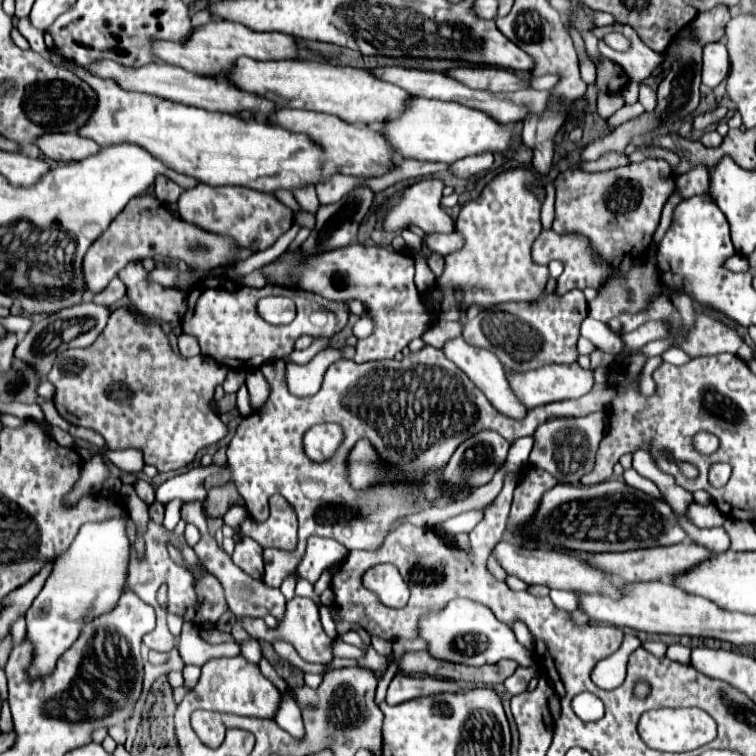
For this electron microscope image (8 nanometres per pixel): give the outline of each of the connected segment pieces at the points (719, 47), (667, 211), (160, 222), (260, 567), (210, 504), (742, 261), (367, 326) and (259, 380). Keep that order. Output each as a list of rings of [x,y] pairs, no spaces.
[[[721,42],[707,44],[703,50],[703,84],[709,88],[717,88],[729,72],[727,50]]]
[[[673,194],[673,196],[669,198],[669,202],[663,207],[660,222],[655,231],[657,232],[657,244],[663,239],[665,232],[671,225],[675,204],[679,204],[679,196],[677,196],[677,194]]]
[[[137,196],[133,198],[127,208],[115,220],[109,224],[109,228],[91,244],[91,248],[85,254],[83,270],[87,288],[91,292],[103,290],[113,276],[131,260],[145,260],[155,256],[167,256],[175,260],[185,260],[191,268],[203,268],[211,270],[221,264],[225,264],[233,254],[237,254],[239,260],[245,260],[251,252],[249,250],[237,250],[231,240],[225,236],[209,234],[193,224],[183,224],[183,220],[173,218],[167,212],[167,206],[161,204],[157,198],[151,196]]]
[[[241,536],[235,544],[233,552],[233,562],[247,572],[251,578],[261,580],[264,574],[263,548],[247,536]]]
[[[227,482],[223,488],[213,488],[209,496],[203,500],[203,508],[207,516],[221,518],[231,502],[239,502],[239,492],[235,490],[233,482]]]
[[[736,253],[724,263],[724,267],[730,267],[734,272],[747,272],[749,270],[749,263],[746,256]]]
[[[365,316],[359,318],[359,320],[355,322],[355,326],[353,326],[353,334],[355,334],[357,338],[365,338],[365,336],[369,336],[371,330],[373,330],[373,322],[367,320]]]
[[[255,370],[255,372],[249,372],[247,374],[247,390],[249,390],[249,402],[251,402],[251,408],[259,408],[263,406],[263,400],[267,400],[269,396],[269,384],[267,380],[263,378],[261,370]]]

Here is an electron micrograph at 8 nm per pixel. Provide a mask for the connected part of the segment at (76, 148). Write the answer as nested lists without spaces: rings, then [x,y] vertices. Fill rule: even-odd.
[[[47,134],[37,140],[37,146],[47,158],[57,162],[83,160],[101,150],[99,144],[79,134]]]

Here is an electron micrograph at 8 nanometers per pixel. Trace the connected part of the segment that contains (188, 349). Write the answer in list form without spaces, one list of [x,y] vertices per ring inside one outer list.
[[[181,334],[181,338],[179,338],[179,352],[181,352],[183,358],[199,356],[199,344],[197,344],[197,340],[193,340],[191,336]]]

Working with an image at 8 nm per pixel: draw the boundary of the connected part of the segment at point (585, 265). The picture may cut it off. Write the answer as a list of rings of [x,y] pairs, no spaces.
[[[543,230],[539,234],[539,238],[535,240],[533,244],[533,250],[531,250],[531,256],[533,256],[533,262],[539,264],[539,266],[547,266],[551,260],[559,260],[565,270],[563,274],[557,278],[557,286],[555,286],[555,294],[565,294],[573,288],[597,288],[601,284],[601,280],[607,276],[609,270],[601,270],[601,266],[595,266],[593,264],[593,256],[591,256],[591,248],[587,246],[587,242],[583,240],[583,236],[565,236],[565,234],[555,234],[553,230]]]

